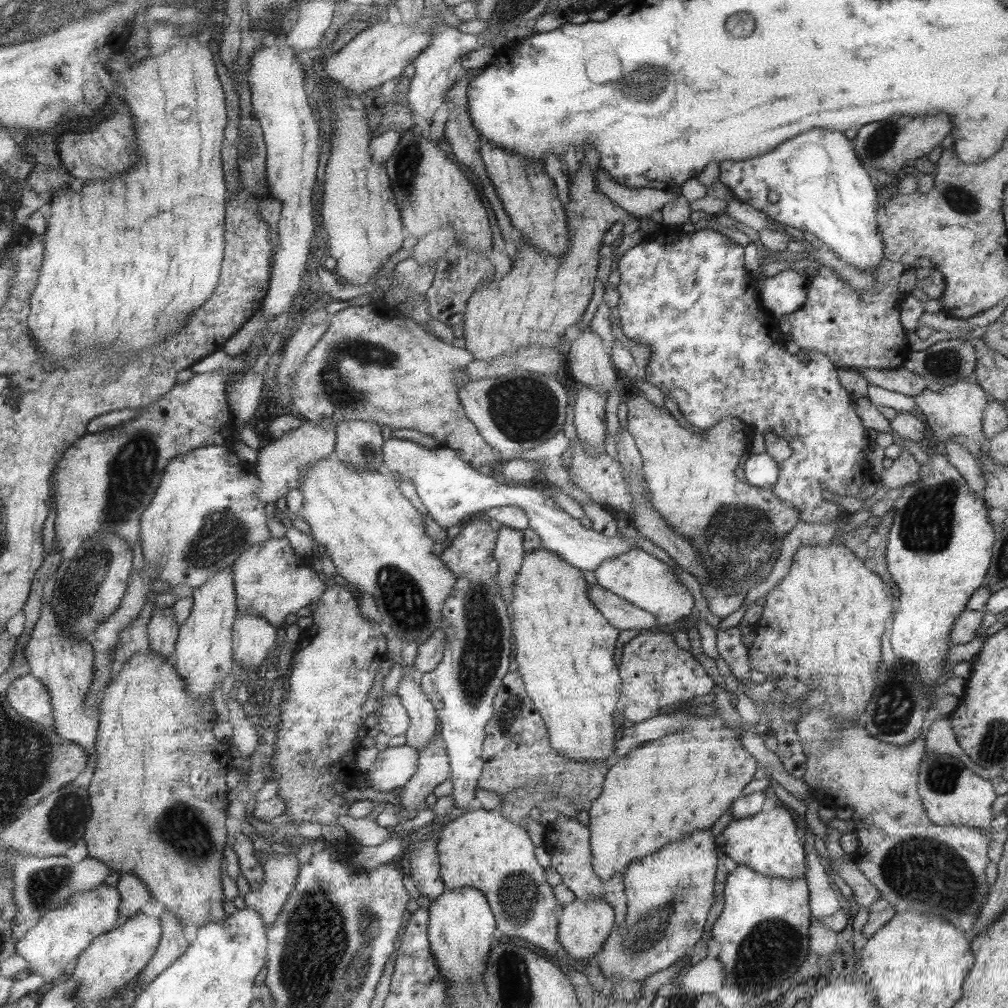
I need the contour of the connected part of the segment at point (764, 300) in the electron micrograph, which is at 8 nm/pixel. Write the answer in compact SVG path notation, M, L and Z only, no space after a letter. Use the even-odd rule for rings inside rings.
M791 269L783 270L757 282L756 294L763 308L767 308L777 320L783 314L790 315L806 306L805 278Z

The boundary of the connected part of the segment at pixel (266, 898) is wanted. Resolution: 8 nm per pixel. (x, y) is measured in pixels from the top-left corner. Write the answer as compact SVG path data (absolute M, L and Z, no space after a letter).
M293 852L288 854L268 855L262 853L261 860L263 868L263 883L259 885L256 891L249 891L243 895L245 906L255 909L262 917L263 924L267 927L271 923L275 923L275 919L279 918L279 914L282 914L282 908L289 898L291 890L294 890L295 883L298 880L298 872L300 865L297 863L297 858L293 855Z

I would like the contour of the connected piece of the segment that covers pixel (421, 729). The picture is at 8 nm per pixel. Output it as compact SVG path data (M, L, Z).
M405 664L401 665L401 679L397 684L395 695L401 700L410 716L410 727L404 732L405 745L418 752L431 738L435 738L437 728L435 724L438 723L438 719L431 702L418 684L416 670L411 672Z

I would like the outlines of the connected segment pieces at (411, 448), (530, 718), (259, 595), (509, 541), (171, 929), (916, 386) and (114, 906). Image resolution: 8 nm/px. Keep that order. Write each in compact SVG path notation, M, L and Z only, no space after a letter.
M389 437L383 444L383 470L388 474L397 472L401 478L413 481L415 492L425 506L428 515L441 528L447 529L475 512L489 511L495 507L515 506L526 513L529 530L533 530L541 541L541 547L558 554L567 564L586 573L589 577L593 570L603 562L625 550L637 548L633 538L620 533L613 537L599 534L593 529L584 528L575 519L565 513L551 498L546 498L541 491L525 485L501 484L492 472L476 471L459 459L457 452L445 448L425 448L407 439Z
M517 669L506 672L502 685L494 697L493 715L486 725L481 758L485 766L482 768L478 788L501 795L501 804L497 806L497 812L521 828L526 827L524 818L528 816L532 807L536 807L540 812L554 810L559 816L567 816L572 819L577 818L579 809L588 812L592 802L598 798L605 786L606 771L610 767L605 763L585 763L577 759L562 758L554 752L549 742L546 724L538 710L534 708L533 701L526 692L525 682Z
M271 536L243 551L229 567L234 577L238 613L259 615L270 625L283 628L287 614L296 615L299 608L311 606L319 600L323 594L323 584L319 582L319 576L309 570L310 559L305 564L306 558L295 556L285 537Z
M500 525L497 534L494 550L495 560L498 561L497 583L502 599L506 600L509 606L509 600L513 599L513 579L521 569L523 561L522 533Z
M162 911L159 915L159 924L162 925L162 934L154 957L147 963L146 968L137 975L135 989L138 991L143 985L151 982L159 973L178 960L187 949L189 943L183 937L182 926L173 912Z
M837 366L836 368L855 371L855 373L859 373L869 384L874 384L875 386L879 386L879 388L886 388L887 390L893 390L893 392L899 392L903 396L914 397L923 392L923 389L927 389L927 382L923 378L917 376L917 374L913 374L913 372L909 372L909 370L905 370L903 366L897 367L893 371L845 366Z
M103 883L103 885L99 885L91 891L75 893L75 895L69 897L69 904L63 903L59 909L45 915L41 921L27 931L25 936L17 943L17 954L26 960L31 974L40 975L44 982L53 979L58 980L61 974L72 969L79 956L84 954L91 943L95 942L95 939L120 925L121 911L119 911L119 906L122 902L123 899L118 885L109 886L109 884Z

